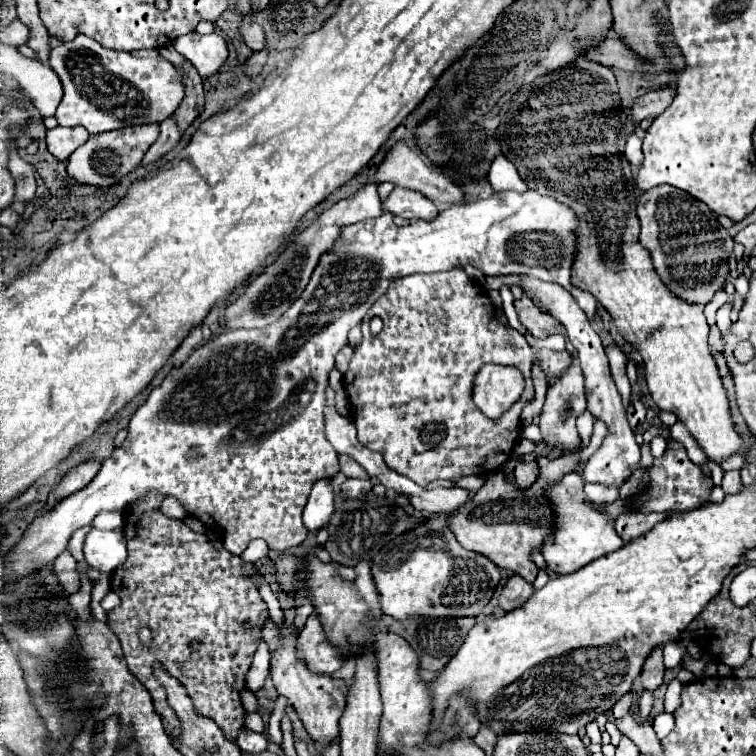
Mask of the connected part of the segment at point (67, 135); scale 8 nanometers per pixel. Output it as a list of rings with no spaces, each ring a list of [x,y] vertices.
[[[70,126],[70,128],[52,128],[46,134],[48,150],[58,160],[66,160],[78,146],[82,146],[88,140],[88,132],[82,126]]]

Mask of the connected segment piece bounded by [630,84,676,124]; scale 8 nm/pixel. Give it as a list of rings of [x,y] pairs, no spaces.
[[[666,84],[666,86],[660,86],[656,90],[646,92],[640,98],[636,98],[634,104],[630,106],[632,122],[640,124],[644,118],[650,118],[650,120],[656,118],[658,114],[662,114],[670,106],[674,94],[676,94],[676,88],[672,84]]]

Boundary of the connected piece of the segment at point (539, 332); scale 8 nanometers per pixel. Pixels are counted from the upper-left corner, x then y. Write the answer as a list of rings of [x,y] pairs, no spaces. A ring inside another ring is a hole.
[[[528,296],[514,300],[514,308],[518,320],[534,338],[546,338],[550,334],[556,334],[556,320],[550,314],[542,312]]]

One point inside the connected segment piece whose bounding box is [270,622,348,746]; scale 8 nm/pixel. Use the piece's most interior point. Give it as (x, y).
(319, 701)

